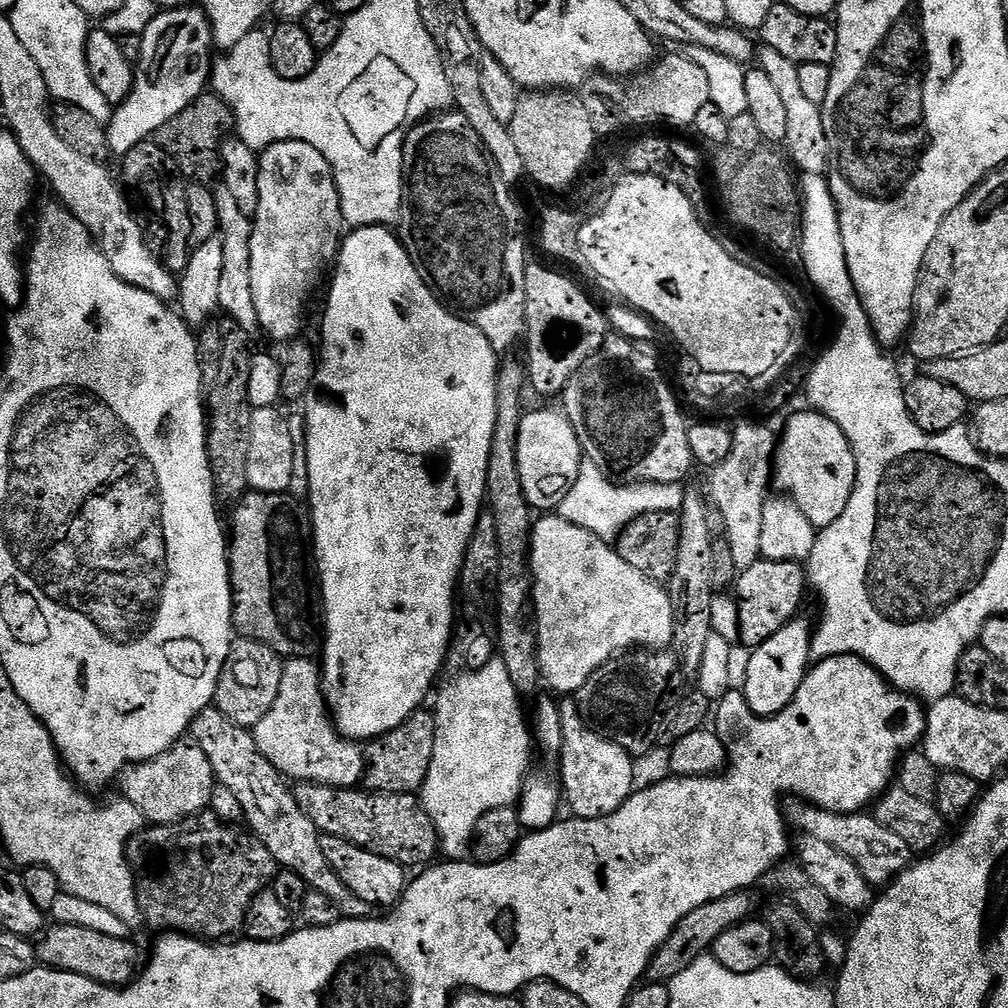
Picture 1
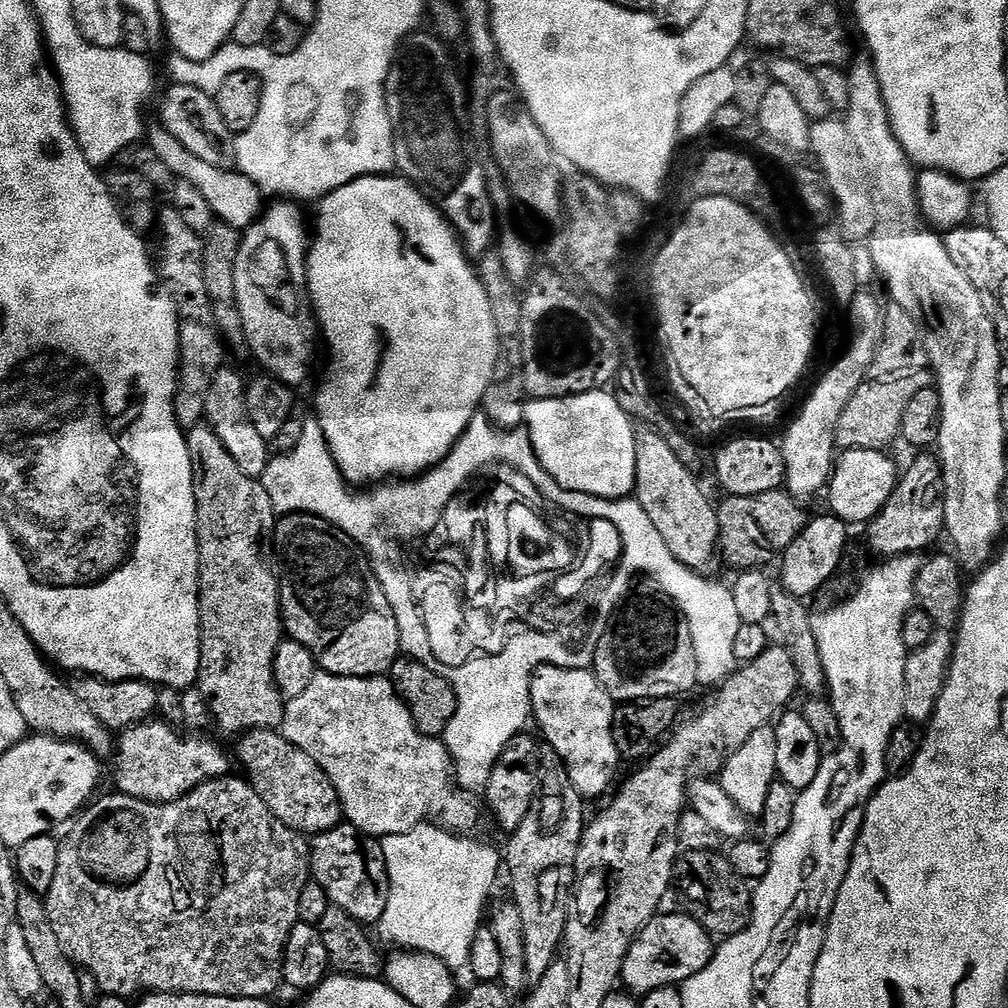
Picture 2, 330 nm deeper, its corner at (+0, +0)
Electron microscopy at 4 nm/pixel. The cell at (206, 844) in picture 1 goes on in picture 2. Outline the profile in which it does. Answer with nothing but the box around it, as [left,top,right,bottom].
[46,774,312,998]

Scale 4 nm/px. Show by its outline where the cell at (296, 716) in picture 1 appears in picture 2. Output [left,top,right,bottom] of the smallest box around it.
[282,670,481,838]

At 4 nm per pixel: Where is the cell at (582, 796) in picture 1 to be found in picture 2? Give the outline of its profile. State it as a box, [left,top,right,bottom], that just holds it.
[528,663,622,798]

